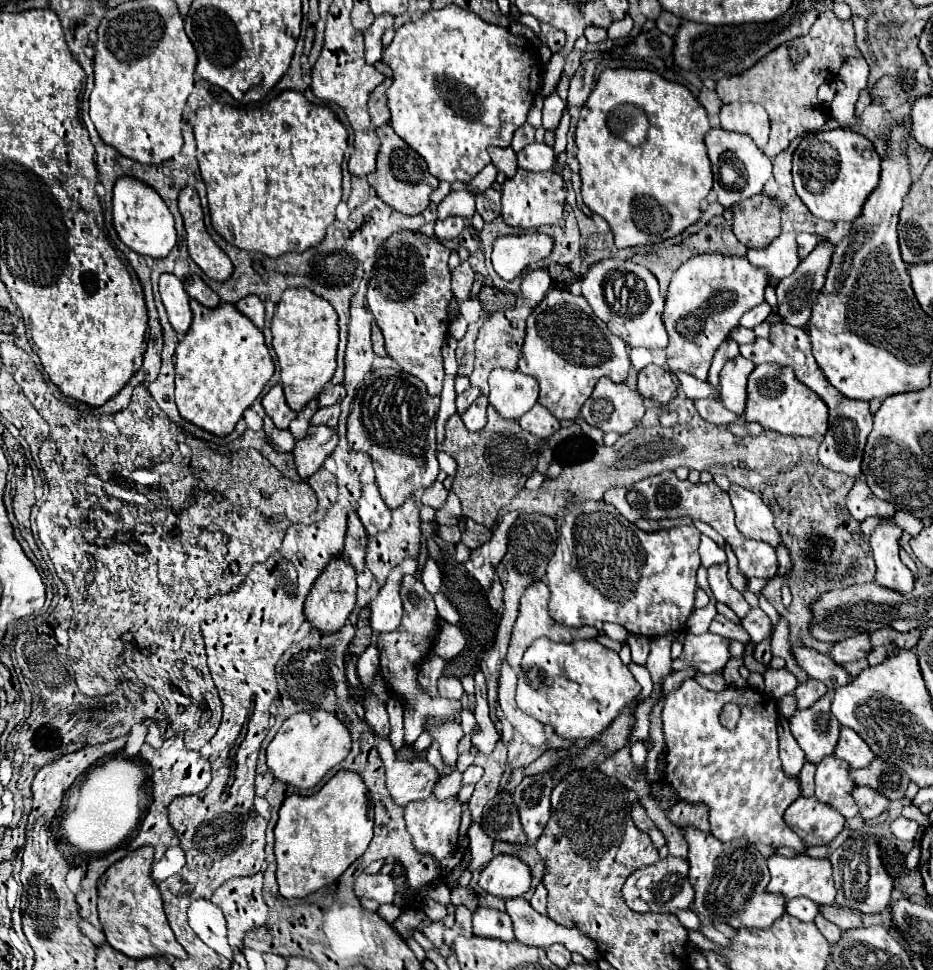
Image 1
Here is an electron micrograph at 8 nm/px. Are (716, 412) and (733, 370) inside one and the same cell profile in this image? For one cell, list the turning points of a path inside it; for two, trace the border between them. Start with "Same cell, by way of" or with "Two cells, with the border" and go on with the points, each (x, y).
Two cells, with the border (721, 400), (726, 409), (729, 409), (730, 411), (733, 411), (734, 413), (737, 413), (739, 416), (742, 417)

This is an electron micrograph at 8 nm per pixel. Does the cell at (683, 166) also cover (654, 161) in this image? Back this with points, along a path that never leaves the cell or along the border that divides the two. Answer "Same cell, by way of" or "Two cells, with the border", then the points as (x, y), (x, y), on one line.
Same cell, by way of (669, 162)

